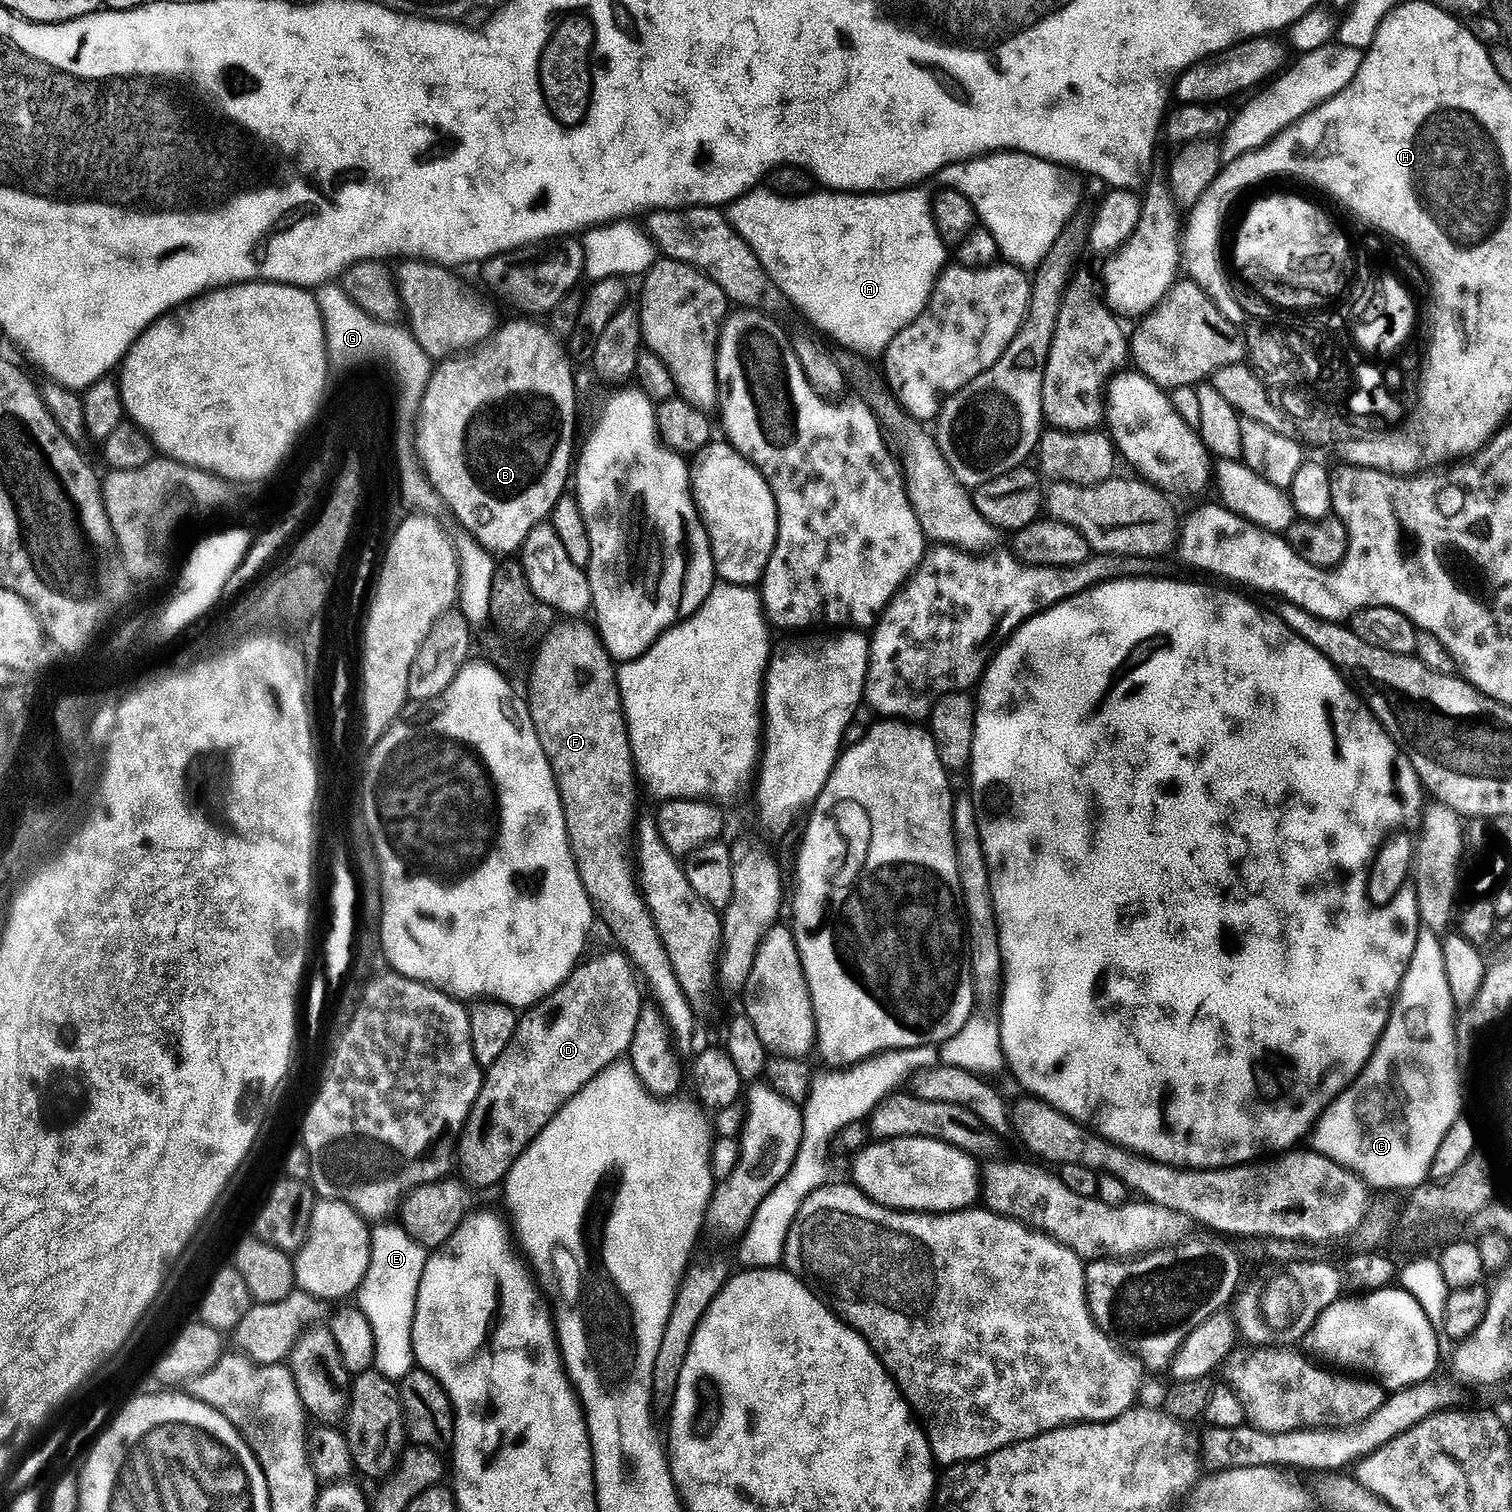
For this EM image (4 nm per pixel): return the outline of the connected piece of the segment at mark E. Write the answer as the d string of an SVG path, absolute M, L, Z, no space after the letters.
M380 1222L371 1229L372 1257L367 1281L358 1296L358 1311L372 1327L373 1342L378 1346L379 1367L403 1373L414 1364L412 1327L416 1317L418 1286L428 1259L426 1249L410 1237L406 1229L399 1223L388 1223L392 1222Z

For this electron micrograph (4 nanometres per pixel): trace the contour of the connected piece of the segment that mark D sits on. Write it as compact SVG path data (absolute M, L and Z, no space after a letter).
M621 951L610 952L604 954L590 962L577 965L572 976L562 985L556 992L552 992L546 999L541 1000L539 1004L527 1009L520 1016L520 1025L514 1034L514 1042L510 1042L510 1046L506 1046L506 1054L502 1054L502 1058L498 1058L498 1062L494 1062L494 1066L490 1066L484 1073L484 1085L478 1094L478 1102L474 1102L472 1113L468 1115L468 1120L464 1124L464 1130L458 1137L458 1172L462 1175L463 1183L469 1189L476 1188L492 1188L503 1185L508 1178L508 1171L516 1165L516 1159L528 1149L529 1144L539 1136L542 1129L559 1114L573 1098L579 1094L598 1074L602 1074L602 1070L606 1070L610 1065L623 1061L625 1057L631 1053L632 1043L634 1042L634 1034L640 1025L640 1015L646 1007L646 996L640 993L638 986L638 976L635 969L631 965L631 961Z

